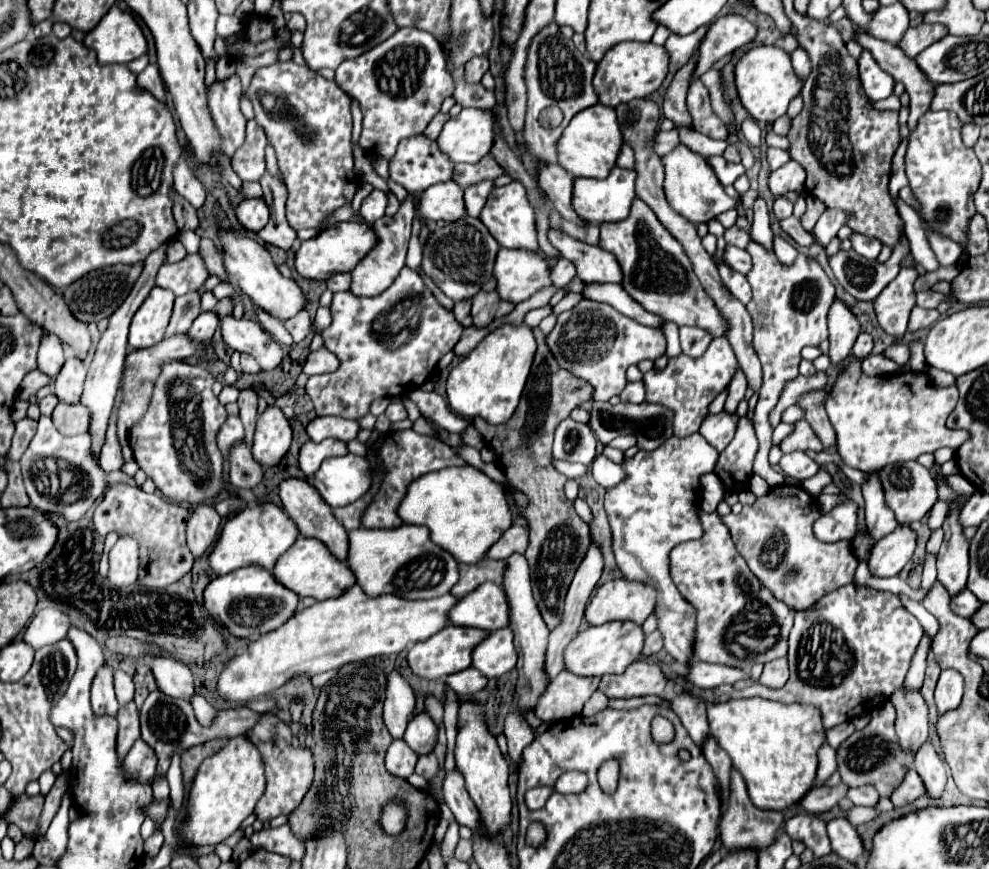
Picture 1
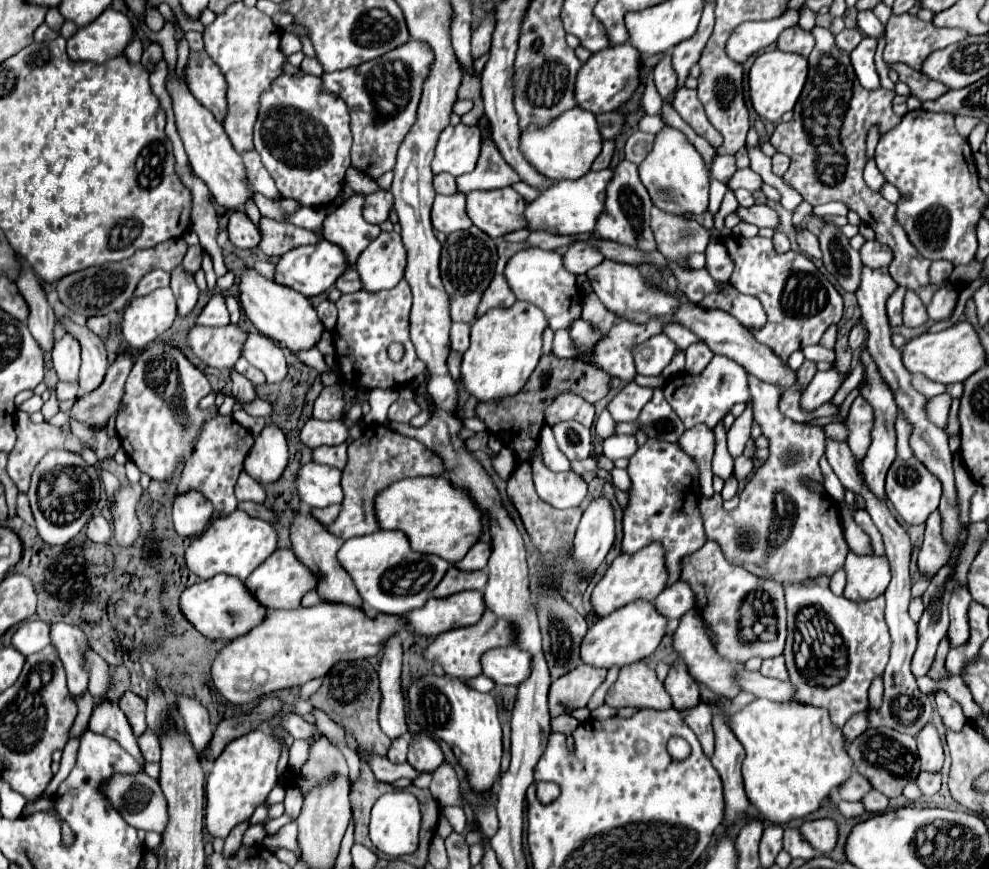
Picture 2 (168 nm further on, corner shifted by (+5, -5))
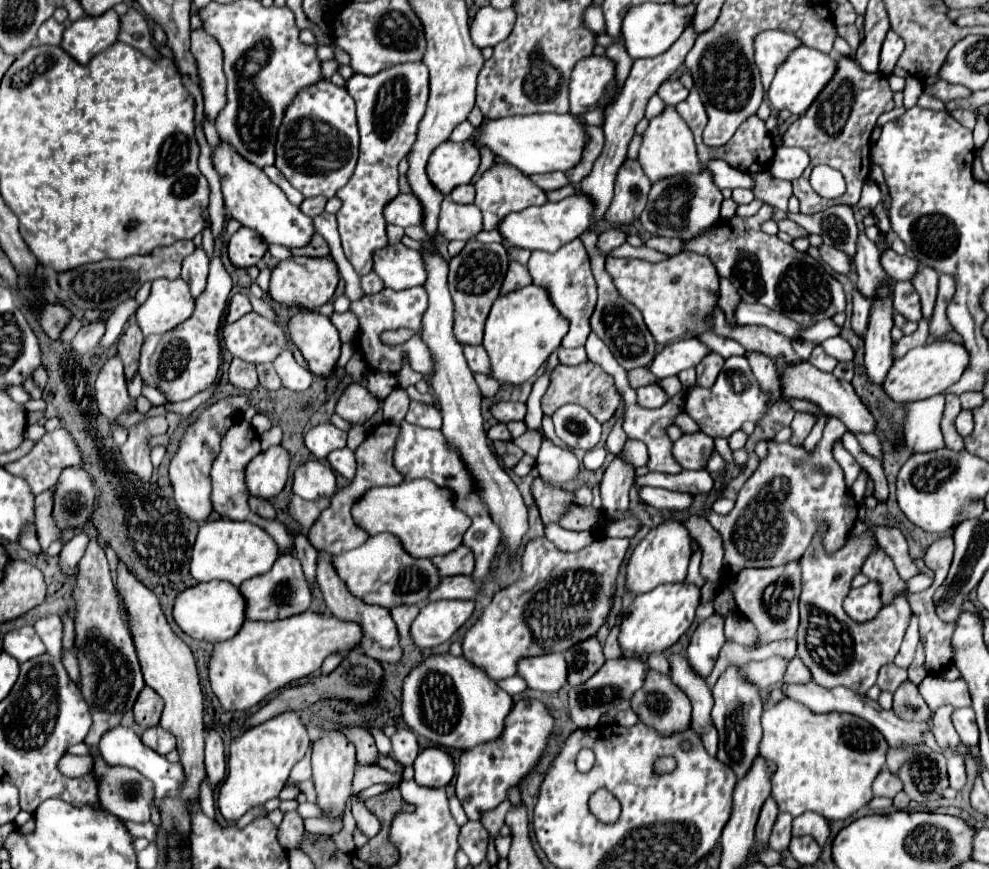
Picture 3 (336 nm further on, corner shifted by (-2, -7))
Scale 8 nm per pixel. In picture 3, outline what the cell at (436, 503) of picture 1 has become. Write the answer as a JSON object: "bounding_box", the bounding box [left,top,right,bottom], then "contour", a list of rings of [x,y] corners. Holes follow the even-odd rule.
{"bounding_box":[352,480,470,558],"contour":[[[404,480],[398,486],[372,488],[358,500],[352,514],[370,536],[382,532],[398,536],[414,558],[434,558],[454,552],[462,546],[462,536],[470,526],[470,518],[454,506],[454,494],[448,488],[438,488],[430,480]]]}

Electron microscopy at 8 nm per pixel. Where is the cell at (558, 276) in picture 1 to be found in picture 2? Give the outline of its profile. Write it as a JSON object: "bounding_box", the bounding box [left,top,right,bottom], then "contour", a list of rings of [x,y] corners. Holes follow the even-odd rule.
{"bounding_box":[563,242,603,274],"contour":[[[575,242],[569,246],[569,250],[563,256],[565,268],[573,274],[585,274],[593,266],[603,262],[603,254],[597,250],[597,246],[589,246],[587,242]]]}

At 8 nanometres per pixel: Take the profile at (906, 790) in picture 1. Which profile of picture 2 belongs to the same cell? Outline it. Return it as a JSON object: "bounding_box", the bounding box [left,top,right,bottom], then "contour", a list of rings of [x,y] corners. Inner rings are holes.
{"bounding_box":[917,772,941,796],"contour":[[[921,772],[917,778],[917,786],[923,790],[925,796],[933,796],[941,790],[941,774],[931,774],[931,772]]]}

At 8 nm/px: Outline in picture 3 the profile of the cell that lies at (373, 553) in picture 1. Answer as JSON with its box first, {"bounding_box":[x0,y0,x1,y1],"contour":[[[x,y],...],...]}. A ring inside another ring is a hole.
{"bounding_box":[334,534,442,608],"contour":[[[394,534],[370,536],[360,548],[334,556],[334,568],[350,592],[368,604],[394,608],[402,604],[422,606],[442,576],[428,558],[412,558]]]}

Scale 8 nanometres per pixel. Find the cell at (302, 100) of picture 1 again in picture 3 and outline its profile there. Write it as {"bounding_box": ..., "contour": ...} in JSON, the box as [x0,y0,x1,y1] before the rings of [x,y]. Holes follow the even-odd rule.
{"bounding_box":[276,80,359,198],"contour":[[[320,80],[302,88],[286,108],[276,134],[276,168],[304,194],[304,198],[334,198],[354,174],[359,139],[354,100],[348,96],[346,88],[340,88],[330,80]]]}

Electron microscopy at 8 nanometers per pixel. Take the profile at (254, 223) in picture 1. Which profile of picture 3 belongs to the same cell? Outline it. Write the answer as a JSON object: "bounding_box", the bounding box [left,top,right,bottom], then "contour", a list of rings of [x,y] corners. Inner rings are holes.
{"bounding_box":[228,226,268,268],"contour":[[[240,226],[238,232],[228,242],[228,256],[234,266],[250,268],[258,264],[258,260],[266,254],[268,244],[260,238],[260,234],[252,228]]]}

